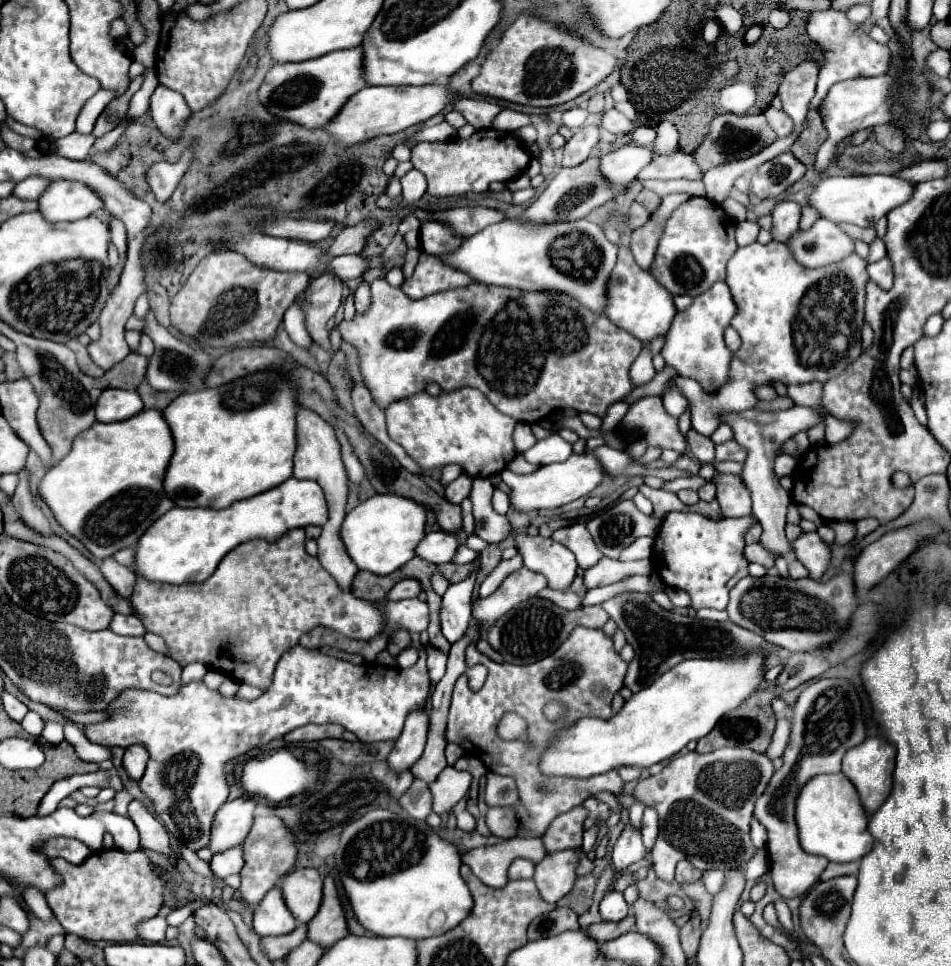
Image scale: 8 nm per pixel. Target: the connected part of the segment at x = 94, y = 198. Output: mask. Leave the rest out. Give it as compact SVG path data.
M69 180L51 182L37 202L39 212L47 222L81 220L101 208L101 200L93 190L81 182Z

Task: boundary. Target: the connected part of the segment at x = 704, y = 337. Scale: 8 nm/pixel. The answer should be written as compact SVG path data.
M715 282L707 292L699 294L687 310L677 312L671 330L665 336L665 346L661 350L665 362L677 368L679 376L695 378L707 394L709 390L723 388L725 382L729 382L731 362L731 352L723 344L723 330L731 324L735 314L737 304L733 302L729 286L725 282Z

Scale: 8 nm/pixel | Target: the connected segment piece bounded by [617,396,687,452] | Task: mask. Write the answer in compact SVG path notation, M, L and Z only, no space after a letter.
M645 396L631 404L617 430L623 438L633 436L645 440L647 446L671 448L679 452L687 448L685 436L677 428L677 418L665 411L661 396Z

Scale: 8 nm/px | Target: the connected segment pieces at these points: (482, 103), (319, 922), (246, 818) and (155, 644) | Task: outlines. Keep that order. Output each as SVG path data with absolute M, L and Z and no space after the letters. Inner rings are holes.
M457 92L453 96L453 110L461 112L469 124L473 124L477 130L491 126L493 118L501 110L497 104L491 104L487 100L471 100L471 98L461 98Z
M331 876L323 882L323 900L319 914L307 922L307 940L329 948L339 938L347 936L347 924L343 918L343 908L339 902L339 894Z
M237 798L233 802L225 802L213 818L213 830L207 848L217 854L233 846L241 846L249 834L255 806L257 804L251 798Z
M145 634L143 638L145 638L145 642L147 642L147 646L151 650L161 652L161 654L167 654L167 646L165 646L165 640L161 636L157 636L157 634Z

